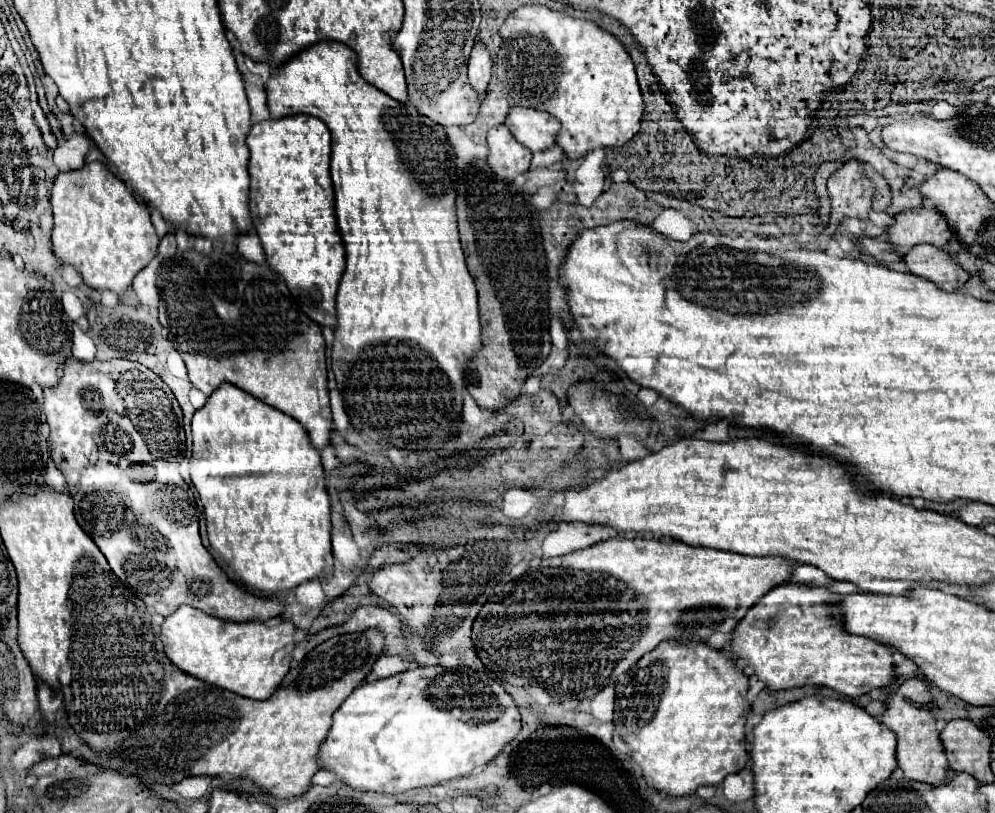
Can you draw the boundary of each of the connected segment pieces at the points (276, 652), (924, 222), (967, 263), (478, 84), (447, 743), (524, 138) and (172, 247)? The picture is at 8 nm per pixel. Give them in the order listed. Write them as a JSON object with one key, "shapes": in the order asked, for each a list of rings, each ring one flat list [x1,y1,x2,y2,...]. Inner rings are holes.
{"shapes":[[[180,605,160,627,160,641,166,657,180,671,198,677,204,683,218,685,248,699,268,699,290,669,290,653,294,649,294,625,282,621,278,625,232,623,206,615,190,605]],[[916,207,894,215,894,223,886,229,888,243,898,251,908,251,914,245,930,243,936,247,944,247,952,239,952,231,948,223,936,211,928,207]],[[960,251,960,253,950,253,950,255,952,255,952,257,954,257,954,261,956,261,960,267,964,267,964,269,966,269,970,275,978,271,976,259,974,259,970,253,966,253,966,251]],[[474,45,470,61,468,61,468,79,472,89,484,97,486,87,490,81,490,69,492,69,492,59,490,53,484,49,484,45]],[[422,667,356,687,332,715,330,733,322,741,316,761,320,769,334,773,354,791,394,795,424,785,440,785,460,775,470,775,476,767,490,763,500,749,518,735,518,731,518,707,492,671,474,671,468,667]],[[520,105,508,109,506,127,512,131,514,139,530,151,546,149,554,143,554,135,558,133,558,121,552,115]],[[170,231,162,241,160,241,160,247,158,247,158,255,160,257,172,257,176,253,176,239,174,239,174,233]]]}

